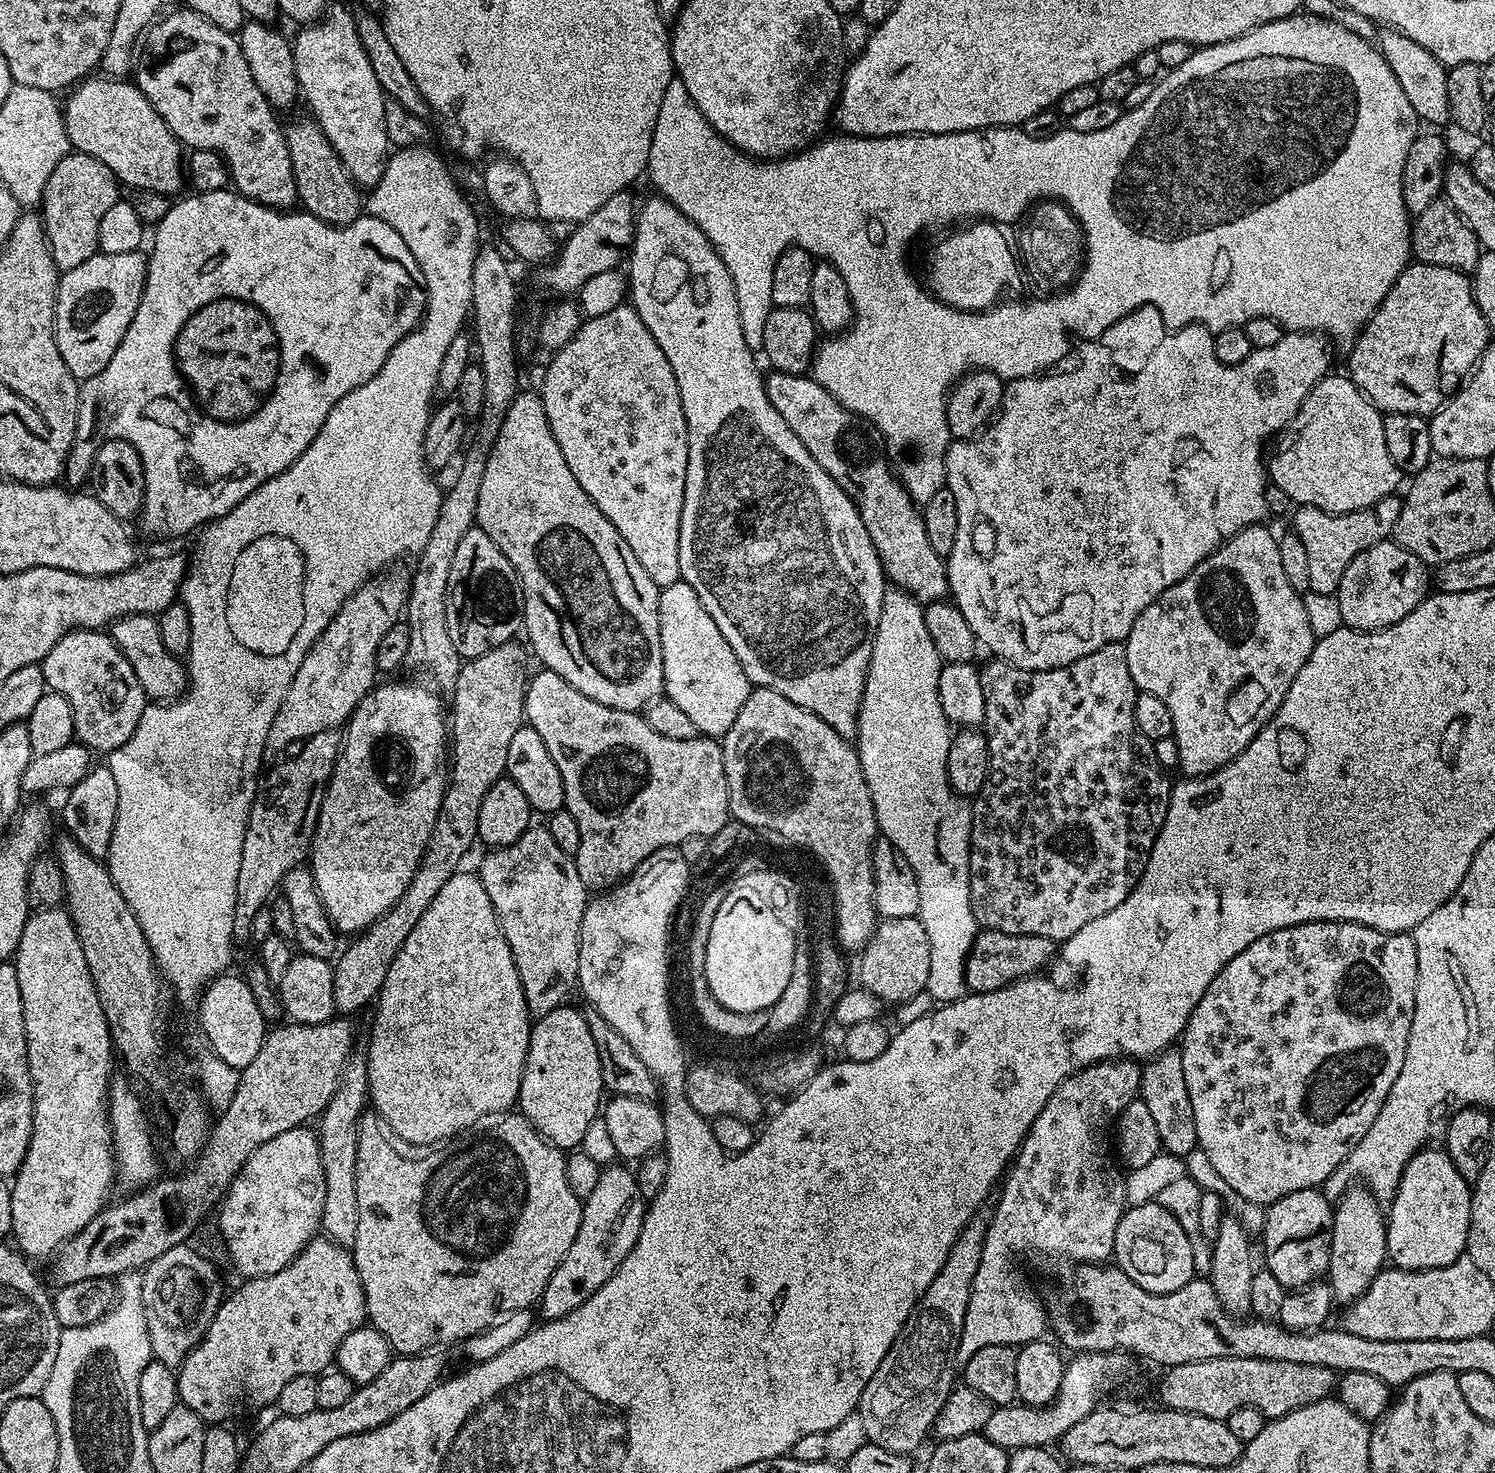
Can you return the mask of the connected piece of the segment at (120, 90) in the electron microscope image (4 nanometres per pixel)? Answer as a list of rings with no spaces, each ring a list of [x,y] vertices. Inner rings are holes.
[[[124,78],[104,79],[105,81],[96,79],[81,80],[67,93],[68,101],[63,101],[65,130],[71,147],[77,152],[90,154],[94,158],[98,158],[98,162],[110,166],[110,170],[121,185],[142,190],[154,190],[163,196],[171,197],[172,192],[179,190],[180,180],[182,184],[182,145],[180,141],[168,129],[166,122],[162,122],[158,110],[154,110],[154,106],[146,98],[146,94],[142,94],[142,90],[137,88],[135,83]]]

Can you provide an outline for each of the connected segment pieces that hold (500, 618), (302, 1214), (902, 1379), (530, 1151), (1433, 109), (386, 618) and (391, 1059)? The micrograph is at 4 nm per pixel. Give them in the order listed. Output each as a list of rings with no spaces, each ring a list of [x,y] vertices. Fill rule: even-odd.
[[[474,526],[462,538],[458,550],[454,550],[454,562],[450,565],[450,582],[448,583],[448,605],[446,606],[446,622],[450,642],[454,642],[454,650],[465,661],[478,658],[495,647],[511,641],[515,632],[521,631],[524,623],[524,595],[518,574],[514,566],[498,550],[498,546],[479,526]]]
[[[301,1126],[270,1138],[238,1170],[219,1205],[224,1248],[241,1277],[278,1274],[317,1235],[326,1198],[320,1141],[311,1127]]]
[[[973,1222],[960,1231],[960,1237],[954,1242],[942,1270],[938,1270],[938,1278],[934,1278],[934,1282],[926,1286],[910,1318],[901,1326],[898,1338],[890,1346],[886,1358],[882,1358],[878,1370],[874,1370],[874,1378],[866,1382],[860,1395],[858,1414],[862,1418],[862,1426],[866,1426],[868,1443],[877,1444],[891,1452],[912,1454],[912,1451],[933,1431],[938,1414],[958,1380],[956,1351],[962,1338],[966,1306],[970,1302],[974,1274],[978,1274],[987,1230],[987,1223]]]
[[[523,1114],[512,1115],[501,1115],[495,1121],[497,1124],[489,1130],[488,1136],[466,1145],[465,1148],[452,1148],[441,1156],[424,1156],[421,1160],[407,1160],[391,1144],[393,1141],[386,1135],[385,1129],[378,1123],[375,1115],[365,1115],[360,1121],[356,1159],[358,1234],[354,1234],[350,1251],[364,1287],[364,1311],[367,1319],[371,1327],[377,1328],[386,1337],[393,1353],[415,1356],[425,1350],[435,1349],[432,1348],[435,1344],[452,1344],[455,1340],[456,1343],[462,1342],[474,1334],[486,1331],[491,1324],[497,1323],[507,1313],[517,1312],[523,1308],[531,1309],[543,1296],[562,1258],[566,1258],[566,1250],[570,1250],[574,1238],[578,1238],[578,1226],[582,1222],[584,1206],[581,1197],[576,1196],[574,1190],[570,1190],[570,1182],[566,1182],[565,1153],[548,1143]]]
[[[1391,26],[1381,27],[1381,32],[1374,36],[1374,43],[1377,48],[1379,48],[1380,53],[1386,58],[1386,62],[1390,66],[1390,70],[1394,70],[1394,78],[1398,78],[1398,86],[1402,86],[1402,91],[1406,93],[1406,99],[1410,102],[1410,106],[1414,106],[1414,114],[1421,121],[1424,120],[1428,123],[1428,126],[1436,126],[1432,124],[1448,124],[1450,117],[1448,114],[1448,99],[1446,98],[1446,78],[1448,77],[1448,68],[1442,63],[1438,58],[1434,58],[1434,54],[1430,50],[1426,50],[1426,46],[1418,46],[1418,42],[1414,42],[1414,38],[1406,38],[1398,31],[1396,28]]]
[[[396,570],[373,575],[359,588],[340,607],[330,626],[322,630],[306,658],[302,658],[302,666],[298,666],[298,674],[294,674],[294,682],[290,682],[290,690],[286,690],[286,698],[282,698],[282,706],[278,706],[278,714],[274,722],[270,722],[270,734],[264,747],[265,759],[277,759],[287,751],[290,742],[303,742],[314,734],[339,729],[362,698],[372,691],[378,680],[378,642],[382,642],[386,630],[401,623],[408,602],[409,577],[392,571]]]
[[[475,871],[455,872],[438,890],[438,894],[434,895],[425,913],[418,918],[413,930],[407,934],[406,940],[397,950],[396,957],[390,962],[390,970],[386,970],[386,982],[382,982],[380,995],[374,1007],[376,1007],[376,1017],[372,1020],[372,1041],[369,1042],[368,1048],[366,1047],[368,1098],[371,1107],[376,1107],[375,1115],[383,1121],[393,1137],[401,1136],[408,1144],[436,1144],[447,1136],[458,1135],[463,1128],[478,1123],[483,1116],[495,1117],[497,1114],[507,1113],[511,1109],[508,1107],[511,1104],[513,1107],[519,1101],[520,1083],[524,1073],[528,1043],[532,1037],[533,1021],[528,1015],[522,982],[518,978],[516,963],[504,937],[504,931],[500,928],[500,920],[496,917],[496,911],[490,902],[490,894],[486,894],[486,886],[482,886],[479,875]]]

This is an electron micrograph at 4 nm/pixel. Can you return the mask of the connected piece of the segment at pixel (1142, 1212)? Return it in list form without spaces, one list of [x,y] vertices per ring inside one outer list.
[[[1160,1202],[1129,1207],[1118,1222],[1116,1231],[1115,1263],[1142,1290],[1147,1292],[1173,1292],[1194,1279],[1196,1267],[1192,1247],[1188,1241],[1189,1229],[1180,1225],[1172,1212],[1167,1212]]]

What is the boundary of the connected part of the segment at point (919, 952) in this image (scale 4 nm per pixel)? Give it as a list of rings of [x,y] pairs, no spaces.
[[[916,916],[881,919],[858,959],[862,987],[885,1005],[899,1006],[926,989],[926,978],[930,978],[930,938],[926,938],[926,930]]]

